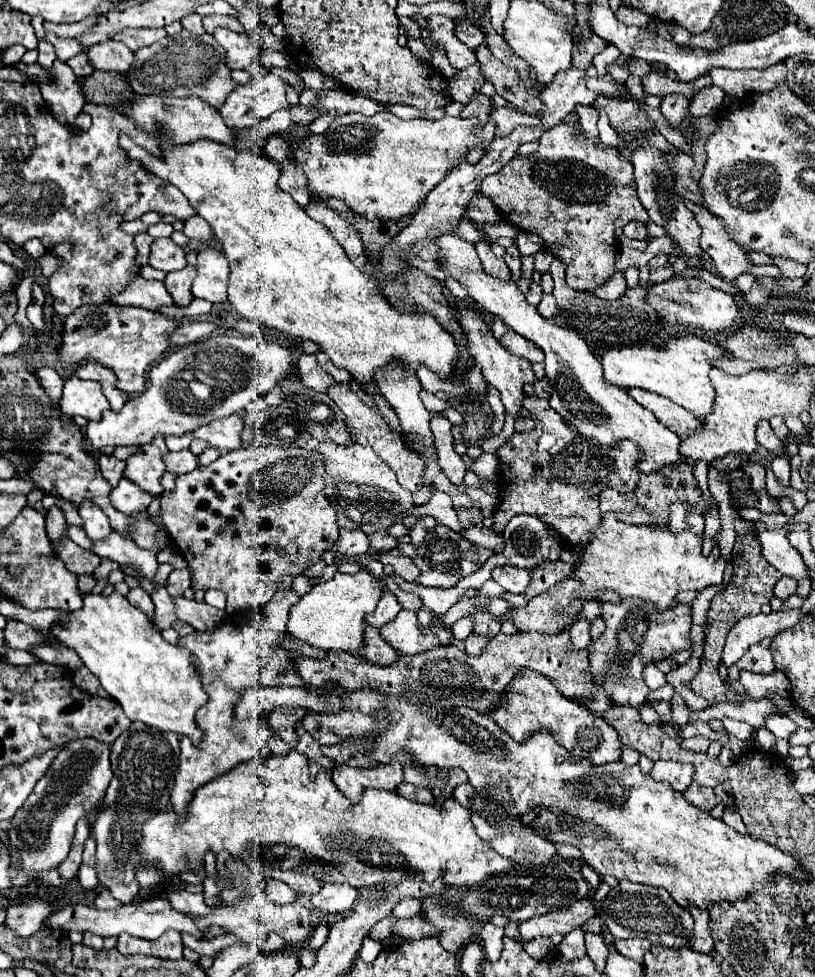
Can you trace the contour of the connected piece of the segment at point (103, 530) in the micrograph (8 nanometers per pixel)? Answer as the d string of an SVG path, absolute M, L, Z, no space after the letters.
M84 502L78 506L78 510L80 510L80 516L84 520L84 530L86 530L88 538L98 540L98 538L106 538L106 534L110 534L112 526L110 526L108 518L104 516L104 512L96 504Z

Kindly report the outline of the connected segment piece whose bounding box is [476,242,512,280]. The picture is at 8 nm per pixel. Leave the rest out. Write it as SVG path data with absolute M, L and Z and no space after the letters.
M488 242L476 244L476 250L478 250L478 256L482 260L482 266L486 268L486 274L490 274L492 278L498 278L498 280L512 280L510 268L506 266L506 262L502 258L496 258L492 254Z

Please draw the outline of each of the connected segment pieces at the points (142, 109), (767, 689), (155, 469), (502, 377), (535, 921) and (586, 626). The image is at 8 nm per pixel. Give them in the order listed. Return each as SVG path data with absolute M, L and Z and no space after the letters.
M138 96L134 100L134 104L124 108L124 114L130 116L138 128L146 130L146 132L154 132L156 126L154 122L160 122L162 128L168 130L168 134L172 136L172 140L176 144L186 144L186 142L194 142L198 138L210 138L214 142L222 142L222 144L230 144L234 146L234 130L230 130L224 122L222 116L218 114L218 110L214 106L210 106L208 102L202 102L200 98L170 98L170 96Z
M748 670L740 672L740 684L744 686L746 694L736 694L742 700L762 700L770 694L778 694L788 698L790 696L790 684L786 680L786 674L780 670L774 670L772 674L752 674Z
M156 436L150 444L140 446L140 452L130 456L126 460L124 478L136 482L144 492L152 496L162 494L162 474L166 472L166 466L162 466L162 454L166 454L168 448L164 444L164 436Z
M464 308L464 310L460 310L460 312L456 314L456 318L458 318L458 322L462 324L462 330L464 330L466 338L468 338L470 354L474 354L474 360L476 360L476 364L482 368L482 374L484 374L486 382L492 384L492 386L502 394L502 402L504 402L504 406L506 406L506 414L510 414L514 420L522 418L522 416L520 416L522 398L526 396L526 394L524 394L524 386L538 382L538 378L534 376L532 364L530 364L528 360L524 360L524 358L518 358L518 356L506 352L506 350L502 348L502 344L492 336L490 328L486 326L486 322L480 318L480 314L478 314L476 310Z
M582 898L582 902L574 902L568 908L560 908L554 912L548 912L538 918L530 918L526 922L520 922L518 930L524 940L532 940L536 936L546 936L550 938L552 934L568 934L572 928L582 926L590 918L594 918L596 906L590 898Z
M590 620L574 622L574 626L570 626L570 648L580 650L580 648L588 648L590 644L592 644Z

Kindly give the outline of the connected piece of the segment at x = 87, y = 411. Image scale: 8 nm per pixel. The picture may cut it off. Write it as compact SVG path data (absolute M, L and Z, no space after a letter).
M70 376L64 382L60 408L70 416L100 420L100 414L104 410L110 410L110 404L106 402L106 396L102 394L102 386L98 386L98 382L78 380L76 376Z

